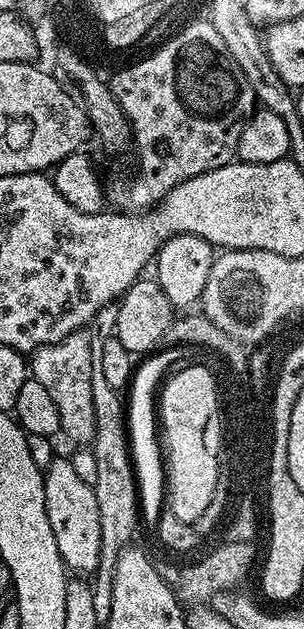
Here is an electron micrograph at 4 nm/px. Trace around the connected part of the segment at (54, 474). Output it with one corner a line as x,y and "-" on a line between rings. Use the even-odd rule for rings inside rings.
54,456
53,462
43,470
43,476
45,479
45,518
51,523
53,542
59,547
62,566
66,570
74,569
77,572
74,574
77,575
96,574
101,558
101,528
99,527
99,503
95,503
93,486
79,479
72,460
68,456

